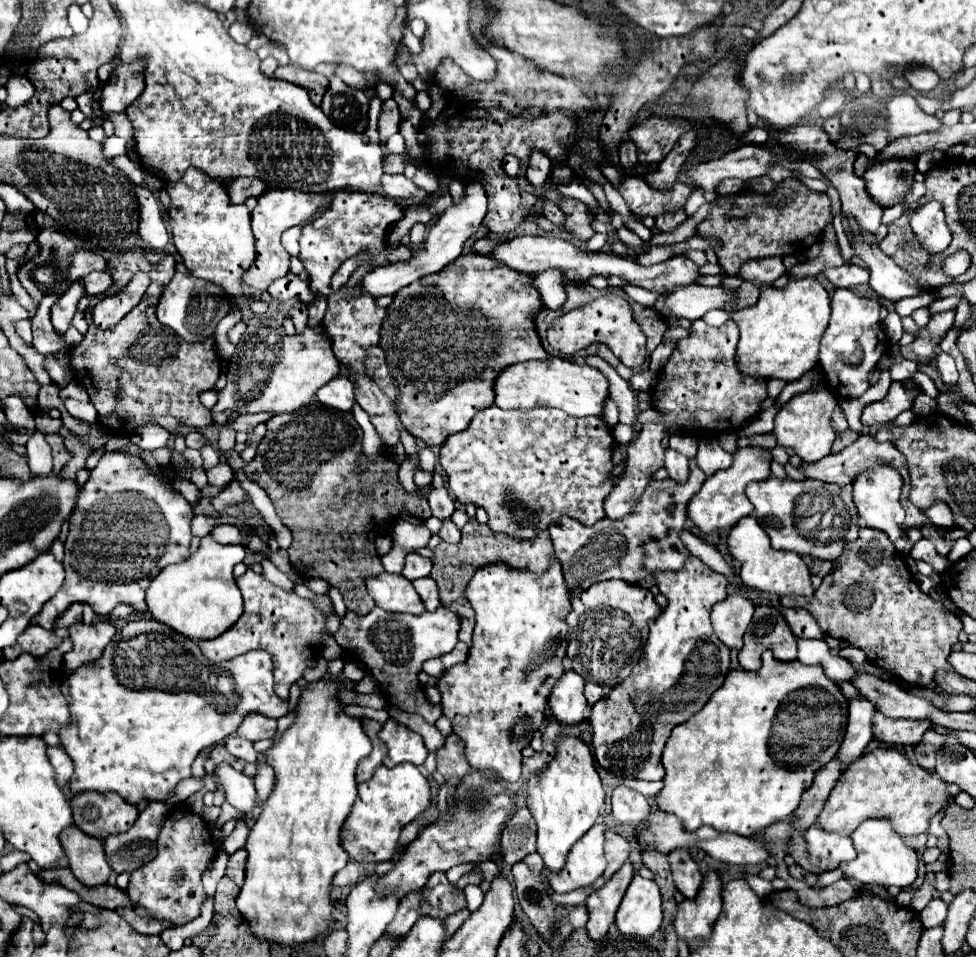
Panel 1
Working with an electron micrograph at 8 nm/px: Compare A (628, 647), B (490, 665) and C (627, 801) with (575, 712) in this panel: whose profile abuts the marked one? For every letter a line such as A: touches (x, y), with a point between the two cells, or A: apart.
A: touches (579, 674)
B: touches (554, 687)
C: apart

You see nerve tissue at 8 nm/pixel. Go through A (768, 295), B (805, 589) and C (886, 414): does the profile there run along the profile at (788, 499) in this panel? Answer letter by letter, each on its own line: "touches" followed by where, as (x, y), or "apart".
A: apart
B: touches (770, 539)
C: apart

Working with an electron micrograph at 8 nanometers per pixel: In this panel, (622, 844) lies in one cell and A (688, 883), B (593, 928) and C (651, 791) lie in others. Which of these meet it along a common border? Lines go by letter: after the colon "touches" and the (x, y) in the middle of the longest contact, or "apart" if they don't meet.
A: apart
B: touches (618, 869)
C: apart

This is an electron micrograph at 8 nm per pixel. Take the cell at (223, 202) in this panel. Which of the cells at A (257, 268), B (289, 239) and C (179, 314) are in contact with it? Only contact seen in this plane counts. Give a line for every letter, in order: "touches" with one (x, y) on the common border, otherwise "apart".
A: touches (254, 250)
B: apart
C: touches (215, 283)

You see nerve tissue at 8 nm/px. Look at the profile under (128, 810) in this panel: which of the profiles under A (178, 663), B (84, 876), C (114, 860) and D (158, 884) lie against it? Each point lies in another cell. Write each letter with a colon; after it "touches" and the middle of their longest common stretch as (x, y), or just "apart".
A: touches (108, 791)
B: touches (86, 833)
C: touches (124, 831)
D: apart

